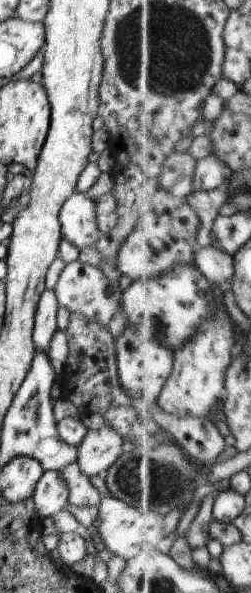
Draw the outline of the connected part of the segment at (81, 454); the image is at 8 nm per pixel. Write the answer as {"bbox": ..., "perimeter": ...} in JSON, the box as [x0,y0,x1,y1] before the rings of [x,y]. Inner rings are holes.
{"bbox":[76,423,127,477],"perimeter":[[[107,423],[97,430],[88,429],[76,449],[76,466],[87,477],[106,473],[108,466],[122,454],[122,445],[127,440]]]}

